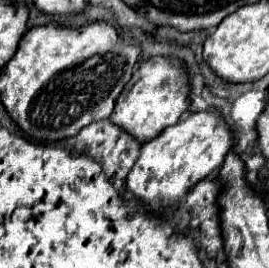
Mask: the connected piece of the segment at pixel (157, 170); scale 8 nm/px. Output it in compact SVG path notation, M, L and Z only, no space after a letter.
M218 108L192 112L186 120L162 130L142 146L140 158L128 172L128 188L150 206L174 206L200 180L214 174L234 146L234 134Z

